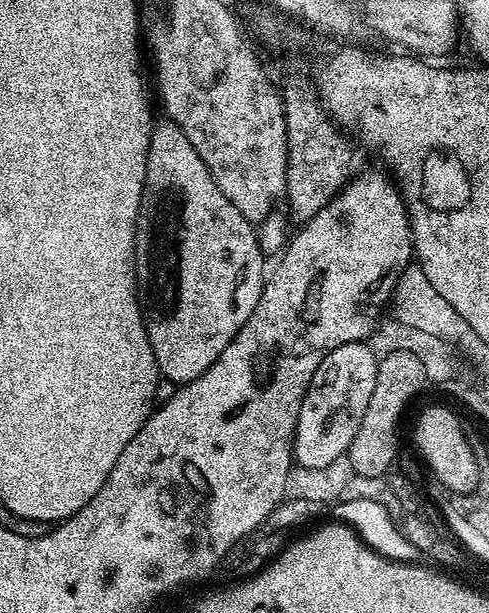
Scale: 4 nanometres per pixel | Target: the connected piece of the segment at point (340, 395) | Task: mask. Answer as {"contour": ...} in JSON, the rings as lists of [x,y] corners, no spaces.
{"contour":[[[368,342],[339,345],[315,369],[303,405],[297,414],[297,433],[293,437],[296,466],[323,469],[342,458],[362,424],[363,413],[374,393],[378,356]]]}

